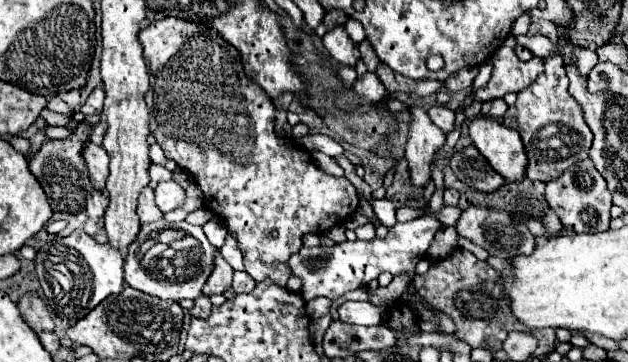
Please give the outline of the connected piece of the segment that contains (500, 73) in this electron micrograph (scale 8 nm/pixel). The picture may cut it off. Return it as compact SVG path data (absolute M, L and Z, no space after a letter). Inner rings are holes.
M512 36L498 48L492 64L492 78L484 88L474 90L474 100L488 102L494 98L504 98L504 94L508 92L520 92L522 88L530 86L538 74L542 74L542 58L532 56L528 62L518 60L518 56L514 54Z

